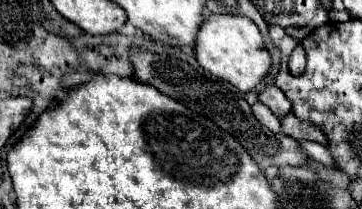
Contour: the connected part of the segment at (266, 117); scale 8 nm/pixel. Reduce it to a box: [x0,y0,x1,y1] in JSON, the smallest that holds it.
[252,103,280,131]

